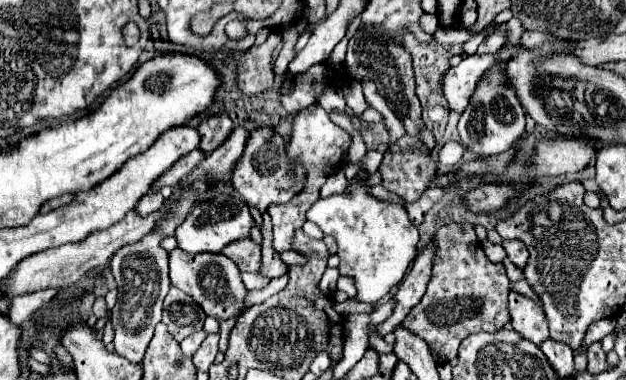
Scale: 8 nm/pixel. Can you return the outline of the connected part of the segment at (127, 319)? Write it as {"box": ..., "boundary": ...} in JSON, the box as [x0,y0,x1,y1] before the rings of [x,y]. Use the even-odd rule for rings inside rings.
{"box":[110,189,196,363],"boundary":[[[184,189],[180,203],[162,217],[156,231],[146,235],[142,241],[122,247],[120,251],[116,251],[116,255],[110,261],[110,269],[116,279],[116,287],[118,287],[118,301],[110,315],[110,321],[114,327],[114,347],[116,347],[118,355],[126,357],[132,363],[140,363],[144,359],[144,353],[152,339],[154,327],[162,319],[162,301],[170,289],[168,253],[160,247],[160,239],[166,235],[174,235],[176,225],[180,225],[184,221],[184,217],[192,211],[194,203],[196,203],[194,193],[190,189]]]}

